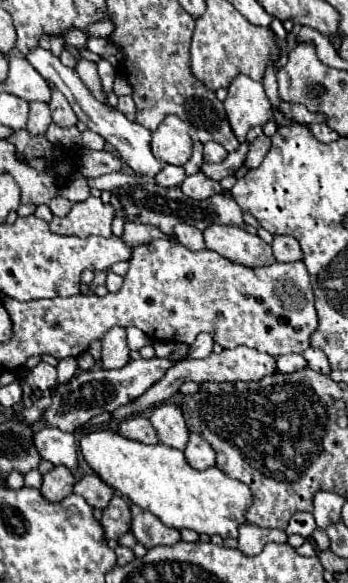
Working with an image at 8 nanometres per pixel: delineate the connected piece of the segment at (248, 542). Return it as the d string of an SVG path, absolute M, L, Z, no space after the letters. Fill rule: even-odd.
M243 522L239 528L239 550L247 556L259 554L263 550L265 544L269 542L287 542L287 532L279 530L279 528L261 528L249 522Z

